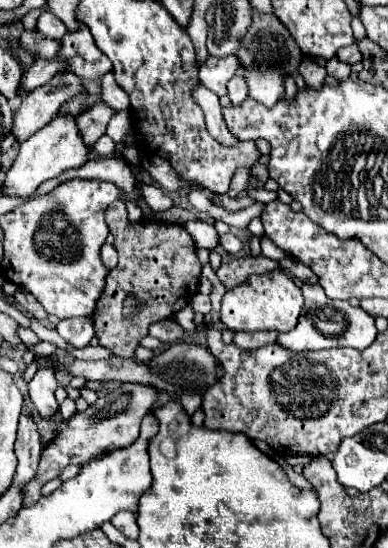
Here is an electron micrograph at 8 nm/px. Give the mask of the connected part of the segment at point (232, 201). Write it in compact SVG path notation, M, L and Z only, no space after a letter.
M215 194L213 196L213 200L211 200L215 206L221 206L221 208L225 208L225 210L241 210L241 208L245 208L245 206L249 206L249 204L253 204L253 200L251 198L241 198L241 200L237 200L237 198L231 198L231 196L227 196L227 194Z

